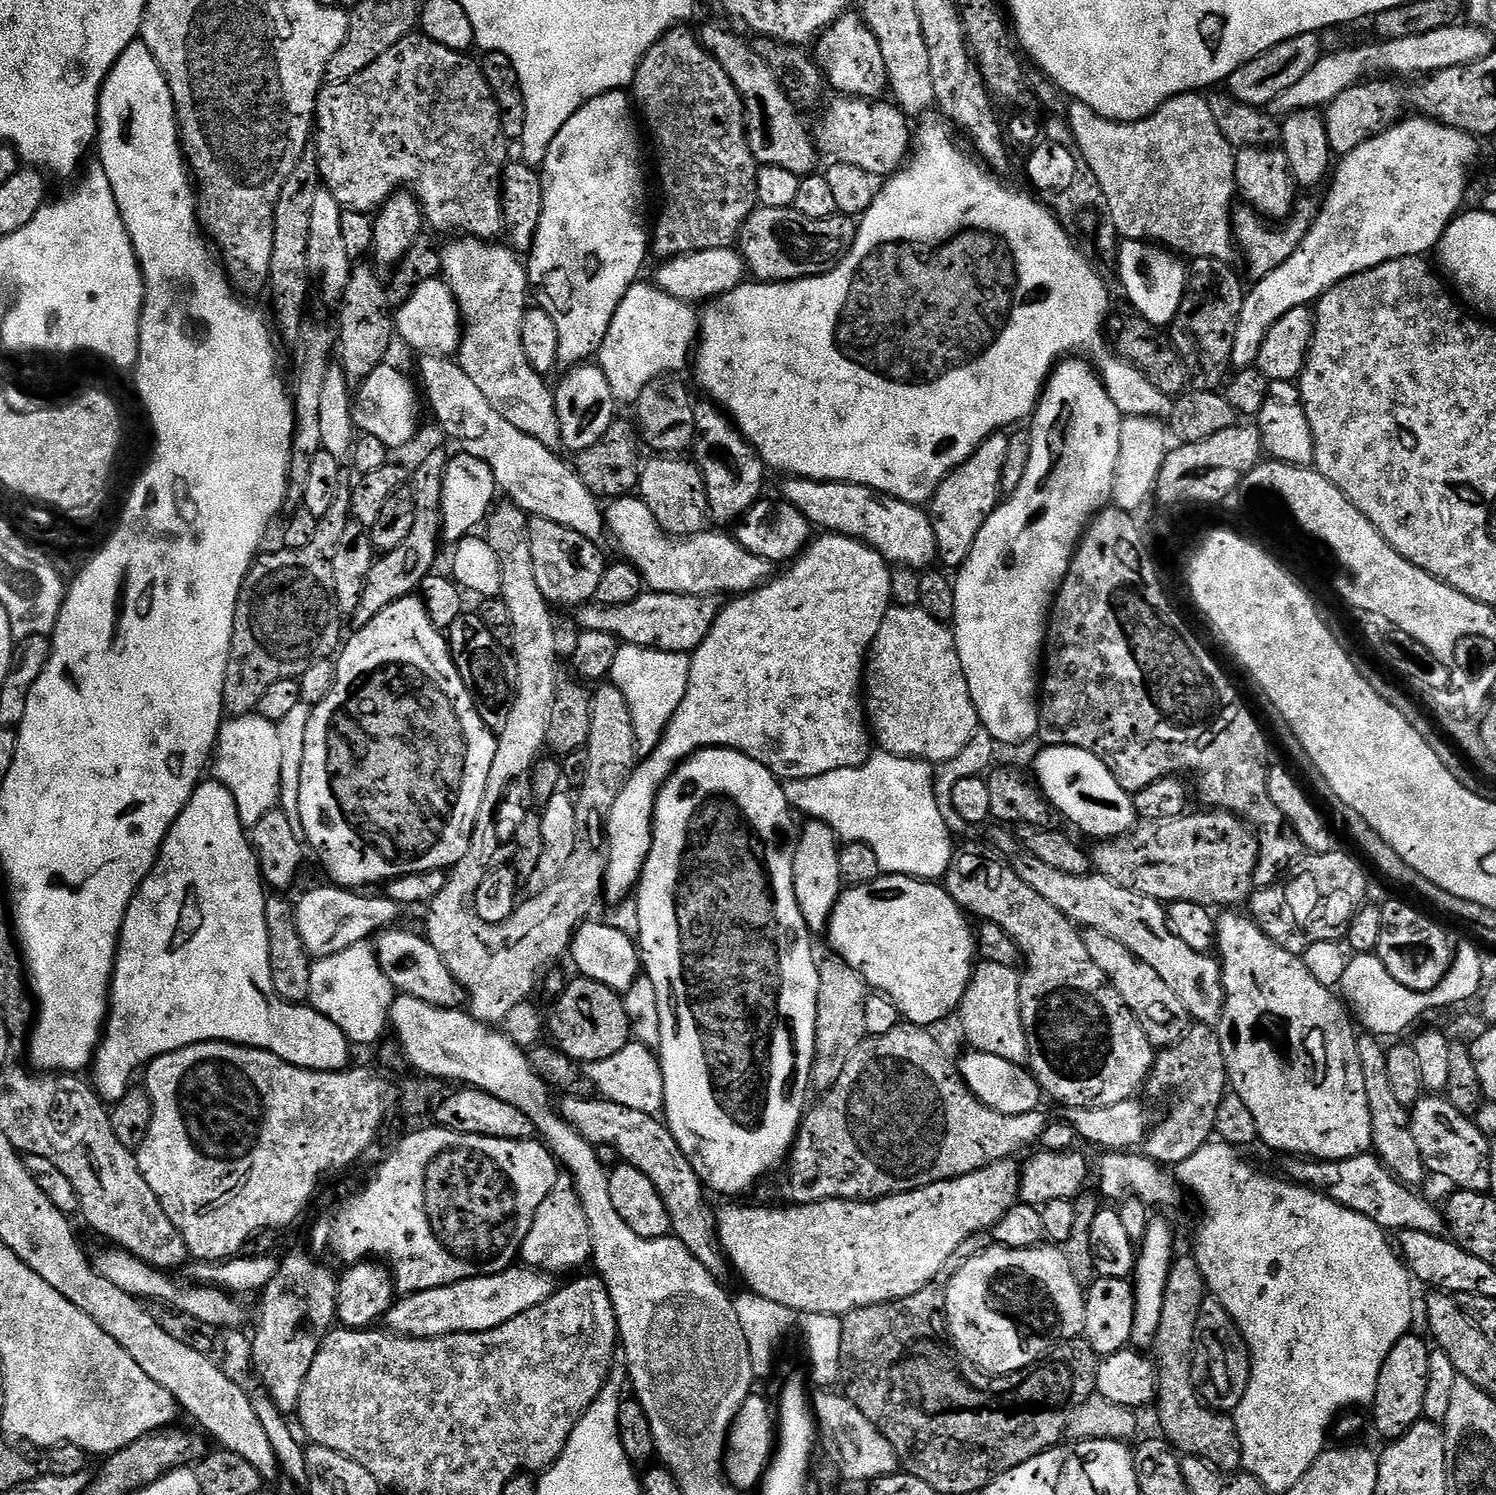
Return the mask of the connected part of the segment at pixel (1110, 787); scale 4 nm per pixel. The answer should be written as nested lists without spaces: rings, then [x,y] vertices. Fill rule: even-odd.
[[[1044,746],[1036,756],[1036,778],[1043,797],[1057,813],[1064,812],[1064,816],[1076,828],[1081,828],[1088,836],[1093,836],[1093,841],[1110,840],[1114,836],[1123,836],[1125,832],[1131,832],[1137,827],[1138,817],[1133,797],[1110,774],[1110,770],[1094,754],[1090,754],[1081,748],[1070,746]]]

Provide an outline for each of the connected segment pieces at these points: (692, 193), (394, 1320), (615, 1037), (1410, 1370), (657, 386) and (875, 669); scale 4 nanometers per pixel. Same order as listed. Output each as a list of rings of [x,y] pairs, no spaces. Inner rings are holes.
[[[677,26],[669,30],[659,42],[648,51],[640,62],[636,76],[630,85],[630,96],[634,101],[635,111],[639,119],[648,127],[652,140],[656,143],[656,156],[660,159],[660,192],[664,197],[660,200],[660,213],[656,216],[656,229],[650,232],[650,248],[660,258],[671,258],[673,256],[687,256],[690,252],[701,252],[707,248],[726,248],[737,239],[741,226],[757,207],[756,198],[756,169],[758,167],[754,154],[748,145],[748,129],[744,127],[744,103],[734,86],[730,82],[730,74],[722,70],[722,66],[710,53],[700,45],[700,37],[695,31],[691,32],[688,26]]]
[[[513,1266],[498,1274],[475,1276],[450,1286],[410,1292],[401,1295],[389,1309],[386,1315],[387,1327],[401,1336],[414,1338],[494,1330],[494,1326],[502,1326],[502,1322],[510,1322],[510,1318],[518,1318],[518,1314],[549,1300],[558,1287],[557,1281],[552,1281],[552,1278],[551,1271]]]
[[[577,975],[564,988],[560,1001],[546,1016],[546,1032],[551,1043],[581,1065],[598,1062],[617,1054],[633,1039],[627,1018],[625,997],[597,980]]]
[[[1409,1334],[1404,1336],[1386,1354],[1386,1362],[1382,1362],[1382,1374],[1378,1374],[1378,1390],[1372,1399],[1370,1411],[1376,1428],[1391,1442],[1402,1438],[1424,1414],[1426,1402],[1426,1378],[1430,1374],[1430,1344],[1427,1339]]]
[[[676,374],[659,376],[646,386],[642,386],[642,394],[634,401],[636,420],[640,439],[645,445],[653,448],[653,453],[665,456],[676,456],[693,447],[696,439],[696,404],[692,400],[692,392],[680,381]]]
[[[893,606],[888,609],[886,618],[882,618],[882,626],[872,639],[866,657],[862,696],[866,701],[866,719],[875,743],[877,740],[883,751],[895,756],[910,756],[913,760],[926,760],[939,766],[954,758],[954,754],[959,754],[962,746],[966,746],[981,727],[980,715],[976,712],[962,662],[958,658],[953,629],[926,614],[926,610],[919,606]]]

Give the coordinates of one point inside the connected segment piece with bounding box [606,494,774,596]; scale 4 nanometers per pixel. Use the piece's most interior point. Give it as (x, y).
(704, 565)

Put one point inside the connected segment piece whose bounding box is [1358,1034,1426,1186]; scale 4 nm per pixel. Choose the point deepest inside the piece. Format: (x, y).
(1392, 1140)

